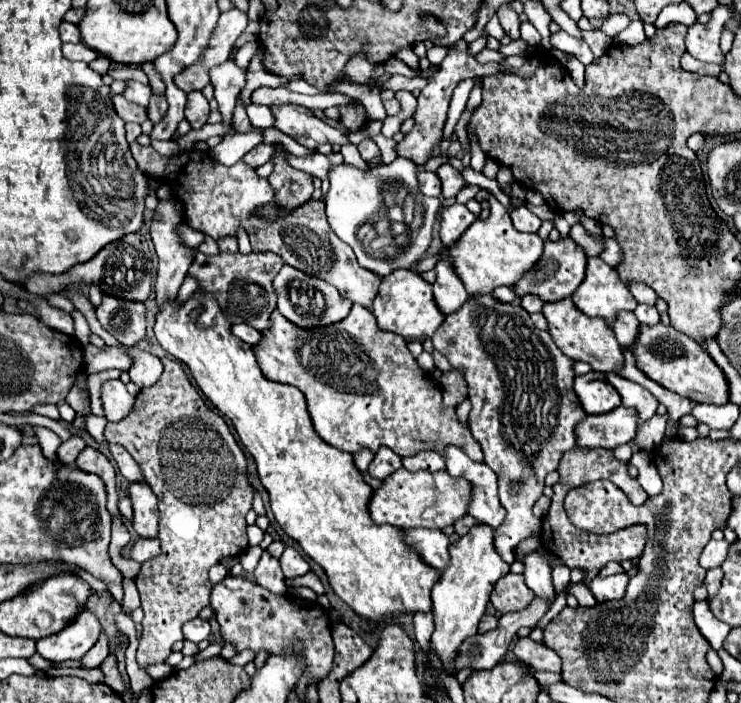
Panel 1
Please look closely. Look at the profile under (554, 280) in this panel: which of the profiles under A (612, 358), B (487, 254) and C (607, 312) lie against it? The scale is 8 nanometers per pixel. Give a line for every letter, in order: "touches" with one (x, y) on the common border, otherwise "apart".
A: touches (558, 300)
B: touches (532, 266)
C: touches (582, 278)

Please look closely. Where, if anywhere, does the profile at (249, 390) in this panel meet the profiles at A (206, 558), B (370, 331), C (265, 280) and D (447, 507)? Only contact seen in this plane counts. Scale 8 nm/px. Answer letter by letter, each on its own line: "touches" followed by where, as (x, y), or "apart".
A: touches (220, 414)
B: touches (305, 402)
C: touches (217, 304)
D: touches (373, 519)

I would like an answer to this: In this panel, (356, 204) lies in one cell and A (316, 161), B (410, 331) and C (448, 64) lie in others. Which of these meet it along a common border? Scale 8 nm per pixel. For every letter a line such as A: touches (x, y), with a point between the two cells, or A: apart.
A: touches (331, 170)
B: touches (390, 272)
C: touches (411, 160)

